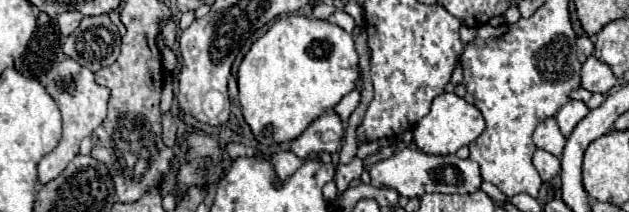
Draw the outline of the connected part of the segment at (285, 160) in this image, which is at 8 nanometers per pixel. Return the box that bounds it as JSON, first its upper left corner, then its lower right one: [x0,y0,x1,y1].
[274,152,316,180]

